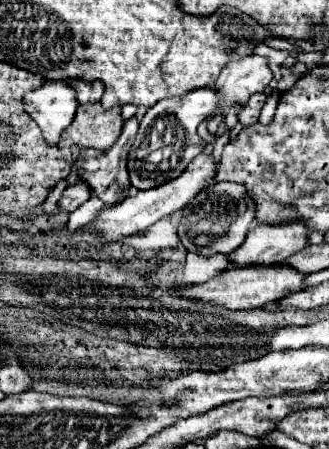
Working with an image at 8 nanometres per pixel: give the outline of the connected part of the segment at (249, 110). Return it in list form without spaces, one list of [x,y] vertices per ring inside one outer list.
[[[255,93],[255,95],[251,95],[249,103],[239,109],[239,123],[243,127],[249,127],[249,125],[253,125],[259,119],[259,111],[261,111],[265,99],[267,99],[265,93]]]

